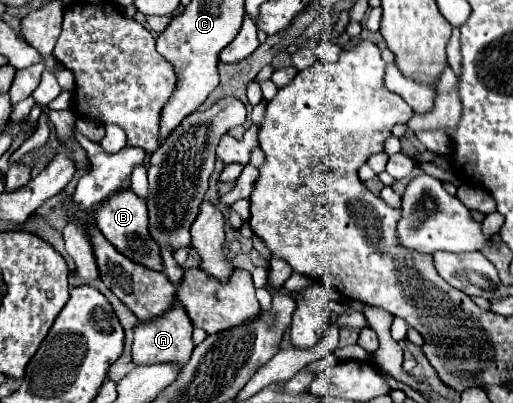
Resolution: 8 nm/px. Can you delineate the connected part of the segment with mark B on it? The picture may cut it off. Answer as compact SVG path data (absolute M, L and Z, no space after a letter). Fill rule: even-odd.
M132 190L126 192L118 192L114 194L100 210L98 210L98 218L96 218L96 226L100 228L100 232L106 236L108 242L112 242L116 246L116 250L120 254L124 254L126 258L130 258L136 264L142 264L150 270L164 270L162 264L162 256L160 256L160 246L152 240L150 232L148 232L148 208L146 202L142 198L138 198Z

